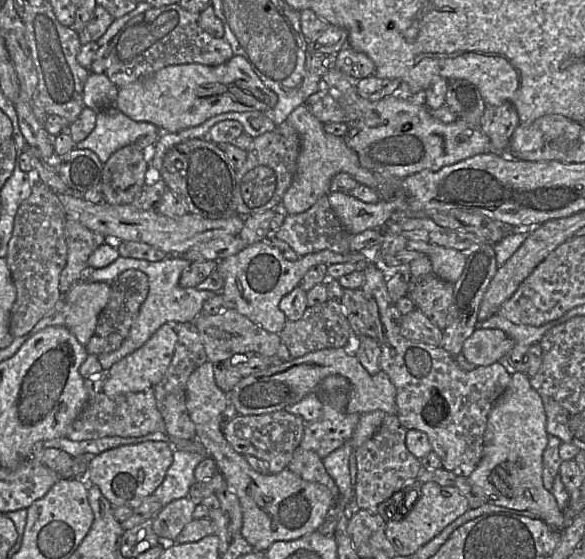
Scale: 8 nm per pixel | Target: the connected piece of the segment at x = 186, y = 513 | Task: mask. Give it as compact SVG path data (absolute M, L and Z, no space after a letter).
M184 497L163 506L153 518L153 530L160 543L175 543L184 526L193 520L193 511L199 501Z

